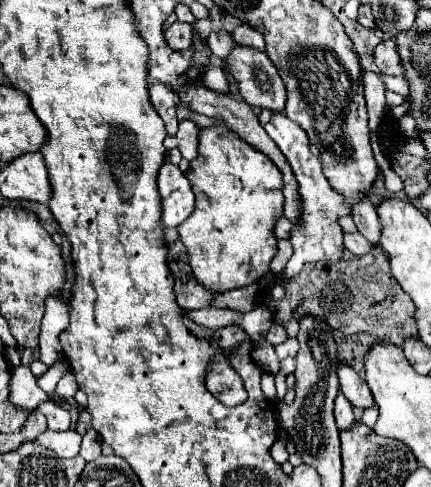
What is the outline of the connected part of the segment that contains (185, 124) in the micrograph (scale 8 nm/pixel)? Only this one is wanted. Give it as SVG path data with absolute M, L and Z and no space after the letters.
M183 120L179 124L179 132L177 132L177 140L179 140L179 152L185 160L193 160L197 156L197 142L199 142L199 128L195 122L191 120Z

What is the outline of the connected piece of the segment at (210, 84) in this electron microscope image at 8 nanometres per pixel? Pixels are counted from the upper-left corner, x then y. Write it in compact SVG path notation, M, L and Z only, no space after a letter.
M209 64L201 76L201 82L207 86L207 88L213 88L217 92L229 92L229 84L227 84L227 78L223 74L223 70L215 64Z

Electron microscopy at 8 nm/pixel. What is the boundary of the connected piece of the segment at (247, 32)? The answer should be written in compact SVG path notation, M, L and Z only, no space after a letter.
M247 24L239 26L239 28L233 32L233 40L235 40L235 44L239 44L239 46L249 46L249 48L255 48L255 50L259 50L259 52L265 52L265 40L263 40L263 36L261 36L257 30L249 28Z

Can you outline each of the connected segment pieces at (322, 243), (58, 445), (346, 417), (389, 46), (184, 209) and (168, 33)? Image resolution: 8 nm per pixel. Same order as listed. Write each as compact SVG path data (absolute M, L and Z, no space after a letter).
M275 112L275 116L265 124L265 130L271 136L271 140L279 146L279 150L285 154L287 162L291 164L295 180L299 184L299 198L301 198L301 216L297 224L291 228L291 236L289 236L289 242L295 252L285 266L285 276L289 278L295 276L301 270L301 264L305 262L317 262L317 260L339 262L345 254L345 248L343 248L343 230L337 220L341 216L349 216L351 206L347 204L345 196L335 192L329 180L323 176L321 160L311 154L309 138L299 124L289 120L285 114Z
M47 430L43 432L37 440L37 444L45 444L49 450L53 450L57 456L71 456L71 452L79 452L81 436L75 430L67 432L53 432Z
M339 392L339 396L335 398L335 420L337 420L337 428L349 428L357 418L357 412L353 408L353 404Z
M393 40L379 42L373 50L373 58L375 58L375 64L377 64L381 74L389 74L389 76L401 76L403 74L403 68L399 64L397 46Z
M165 162L159 170L159 194L163 206L163 224L167 228L179 226L187 216L191 216L195 208L193 190L185 178L185 174L171 162Z
M175 22L165 30L165 40L173 50L189 50L193 48L193 34L195 34L195 28L191 24Z

